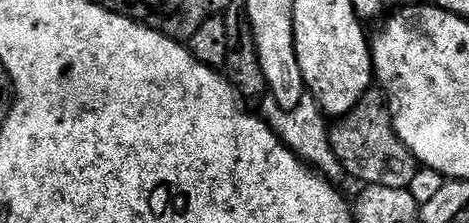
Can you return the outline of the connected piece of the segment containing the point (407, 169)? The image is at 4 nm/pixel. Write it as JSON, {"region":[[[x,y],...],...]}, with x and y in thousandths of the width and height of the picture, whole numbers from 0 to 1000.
{"region":[[[789,462],[765,466],[751,516],[727,525],[714,552],[721,561],[704,574],[708,673],[721,695],[721,713],[731,740],[746,735],[755,717],[765,780],[783,807],[778,816],[783,830],[872,848],[874,821],[883,803],[885,821],[896,789],[891,717],[874,686],[870,655],[861,655],[861,637],[853,637],[829,498],[812,462],[808,462],[810,471]]]}

